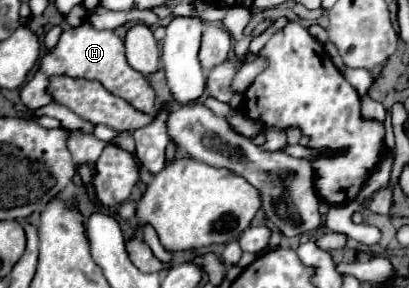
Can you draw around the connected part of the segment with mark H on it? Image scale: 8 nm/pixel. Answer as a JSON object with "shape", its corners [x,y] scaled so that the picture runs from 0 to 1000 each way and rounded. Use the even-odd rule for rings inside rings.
{"shape":[[[213,73],[183,101],[154,108],[139,163],[125,184],[105,191],[95,240],[86,247],[78,278],[51,306],[49,344],[66,378],[100,378],[125,358],[115,302],[120,302],[120,271],[134,260],[242,281],[267,323],[315,351],[335,385],[359,399],[379,392],[379,316],[364,274],[311,219],[296,135],[276,108],[237,108]]]}

